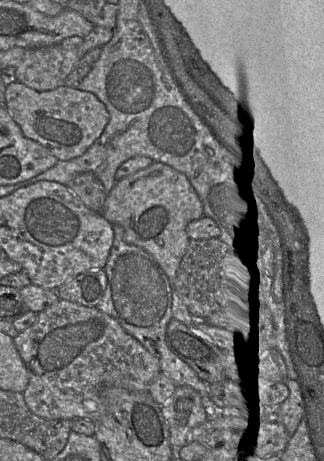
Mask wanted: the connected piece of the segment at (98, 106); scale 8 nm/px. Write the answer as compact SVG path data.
M19 81L6 86L5 106L24 136L46 147L58 160L82 156L101 136L109 114L95 95L69 86L50 91L36 91Z

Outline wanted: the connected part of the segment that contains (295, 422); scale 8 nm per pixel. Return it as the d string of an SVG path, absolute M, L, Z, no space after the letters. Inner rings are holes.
M291 357L285 358L284 362L289 393L287 398L279 405L278 414L281 416L286 431L290 436L295 432L304 417L304 402Z

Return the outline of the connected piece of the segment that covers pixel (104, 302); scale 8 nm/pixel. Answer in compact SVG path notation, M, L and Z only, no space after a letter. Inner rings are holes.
M113 225L114 240L108 260L103 270L107 275L107 286L101 301L96 306L116 319L122 328L159 362L160 372L164 373L176 387L189 386L202 397L204 407L215 406L208 396L208 386L166 344L166 329L172 315L172 290L169 279L154 258L142 248L124 240L124 229Z

